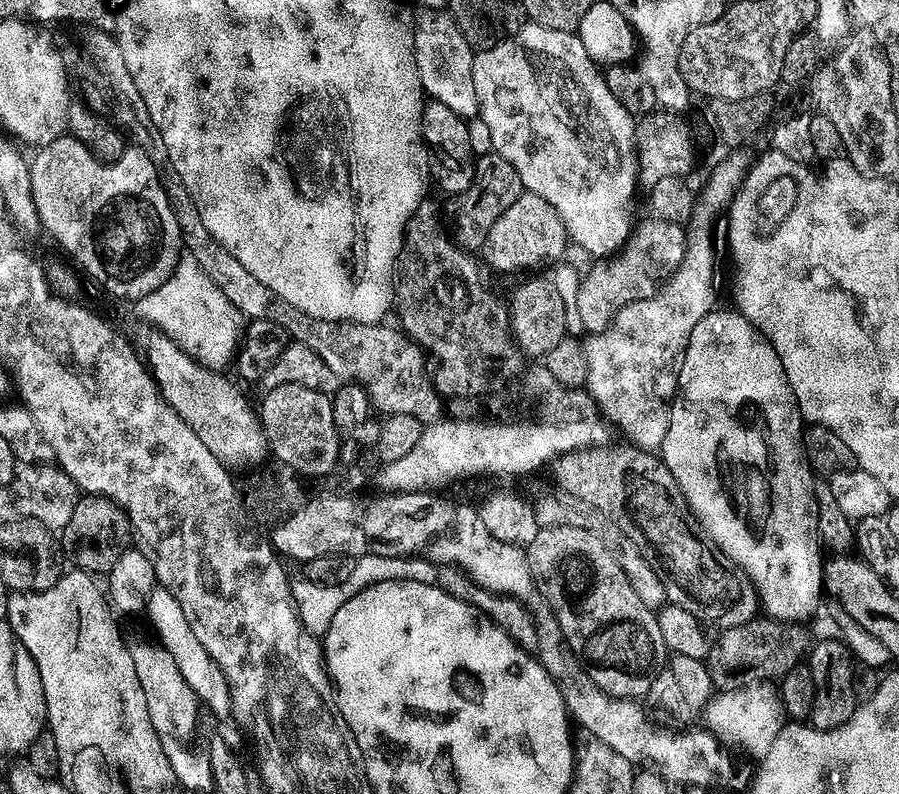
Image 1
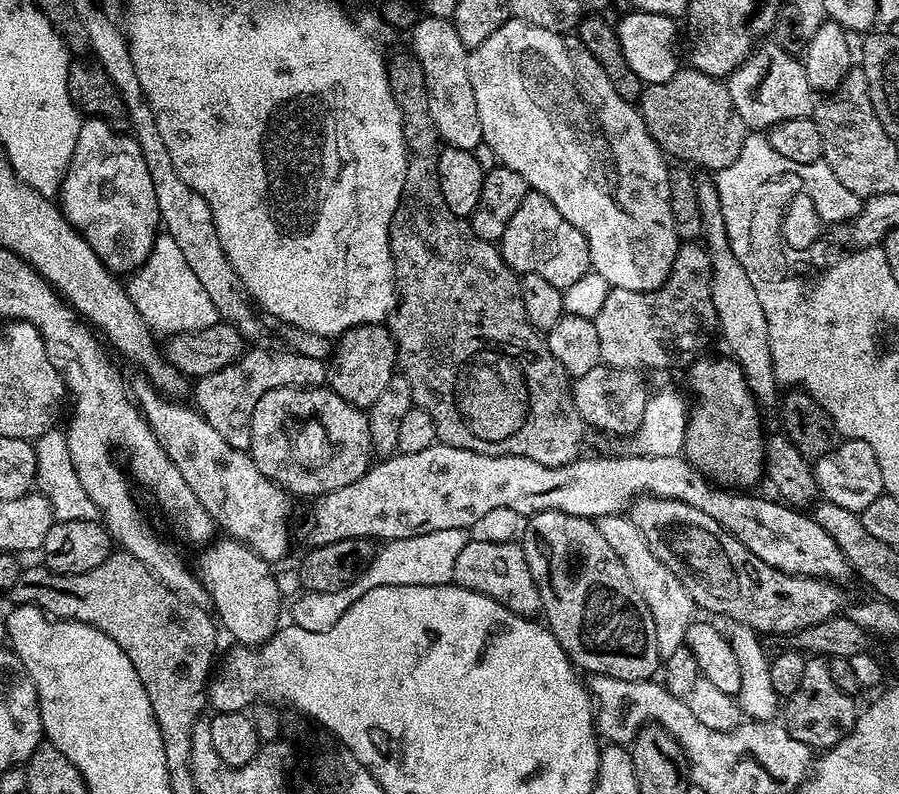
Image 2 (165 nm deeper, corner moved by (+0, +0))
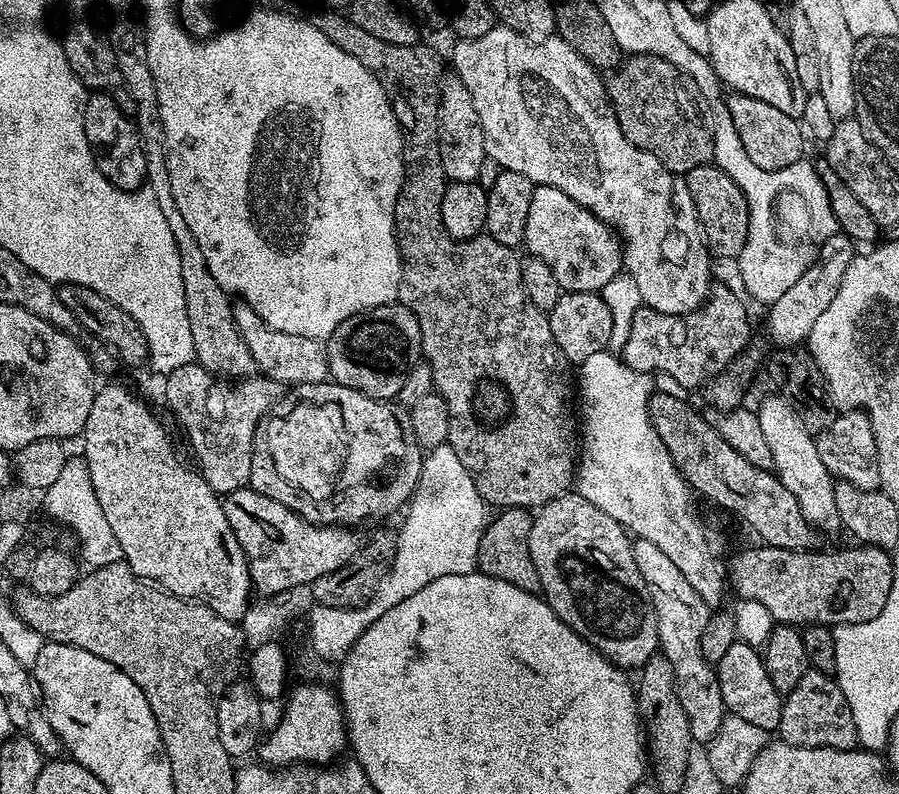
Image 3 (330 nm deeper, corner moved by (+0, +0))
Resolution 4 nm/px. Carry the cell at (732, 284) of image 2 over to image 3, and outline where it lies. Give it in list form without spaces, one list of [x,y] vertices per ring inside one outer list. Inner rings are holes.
[[[783,394],[768,396],[755,409],[756,417],[762,424],[763,437],[770,446],[772,468],[775,476],[798,498],[798,506],[809,524],[820,528],[841,527],[840,515],[834,506],[834,477],[822,466],[822,458],[818,454],[817,437],[806,430],[806,422],[798,418],[798,410]]]

